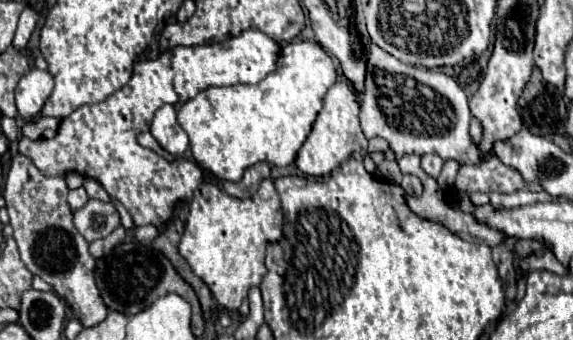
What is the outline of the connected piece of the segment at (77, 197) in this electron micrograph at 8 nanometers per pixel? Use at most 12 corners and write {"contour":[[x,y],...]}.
{"contour":[[84,187],[70,191],[72,213],[88,203]]}

